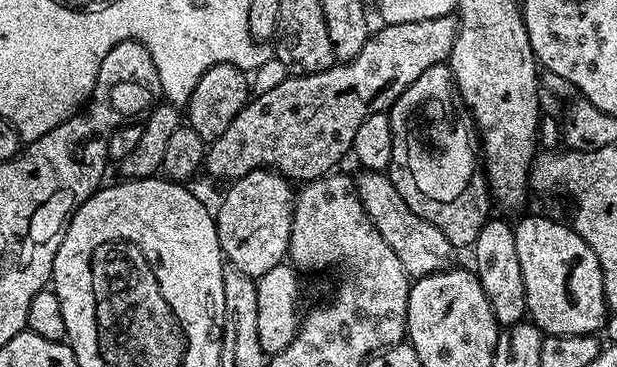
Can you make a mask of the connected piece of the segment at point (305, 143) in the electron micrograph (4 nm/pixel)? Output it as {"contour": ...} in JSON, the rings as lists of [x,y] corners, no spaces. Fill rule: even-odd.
{"contour":[[[448,16],[437,19],[416,20],[414,23],[391,23],[382,25],[381,31],[370,33],[367,44],[363,44],[363,52],[359,52],[359,56],[355,56],[350,62],[337,62],[330,70],[324,70],[318,74],[295,74],[287,76],[283,80],[283,84],[271,88],[271,92],[263,92],[256,96],[250,97],[249,101],[242,110],[231,120],[226,132],[217,140],[207,146],[205,151],[204,173],[210,174],[213,178],[229,178],[228,180],[236,180],[242,178],[244,174],[250,170],[259,170],[268,168],[283,178],[288,178],[297,184],[313,182],[317,178],[324,178],[344,160],[352,151],[353,141],[355,140],[355,132],[359,128],[359,124],[363,124],[363,120],[367,120],[367,116],[372,114],[383,114],[388,111],[390,106],[395,104],[395,100],[399,100],[399,96],[403,96],[403,92],[407,92],[407,88],[411,88],[411,84],[415,84],[415,80],[419,80],[419,76],[423,76],[423,72],[427,72],[427,68],[435,68],[442,64],[448,63],[449,57],[453,55],[453,45],[457,39],[459,22],[456,17]]]}

